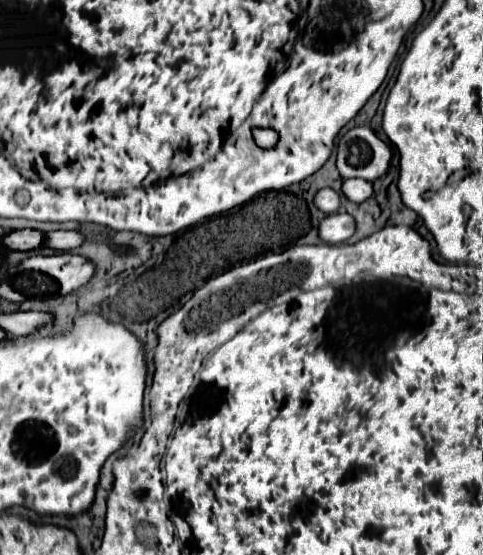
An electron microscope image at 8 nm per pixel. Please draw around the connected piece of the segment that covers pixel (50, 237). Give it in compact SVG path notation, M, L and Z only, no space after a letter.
M52 231L44 233L44 247L56 251L68 251L82 245L82 235L78 231Z

